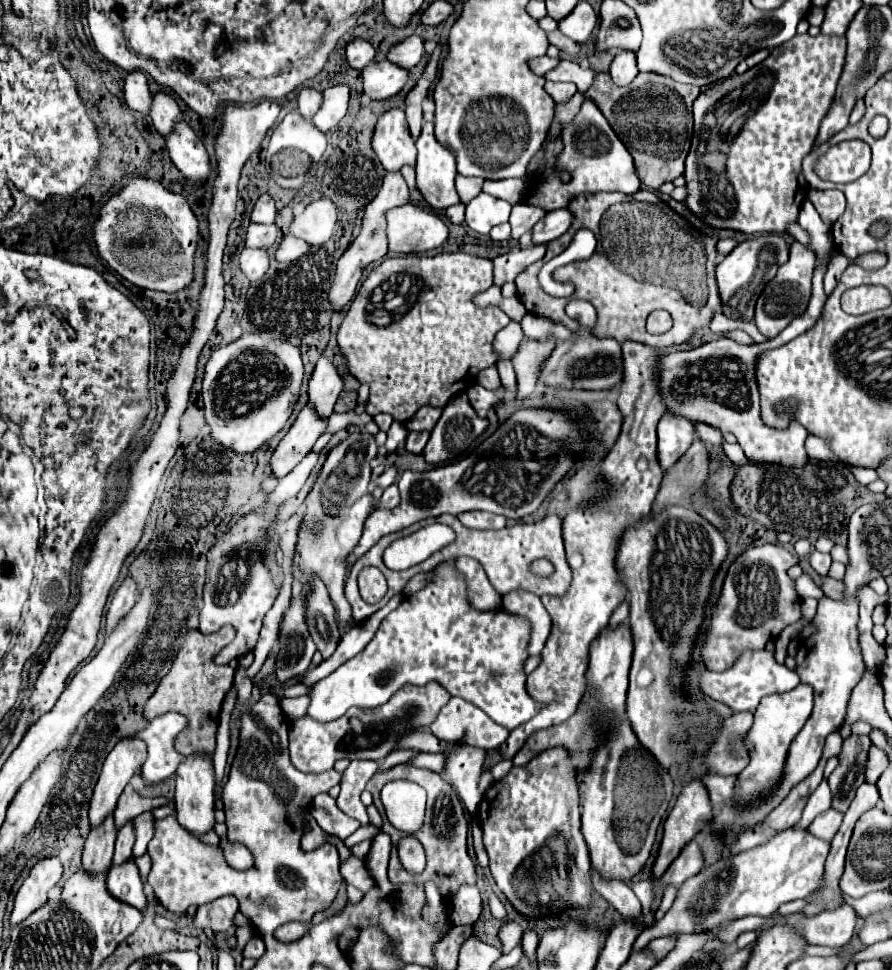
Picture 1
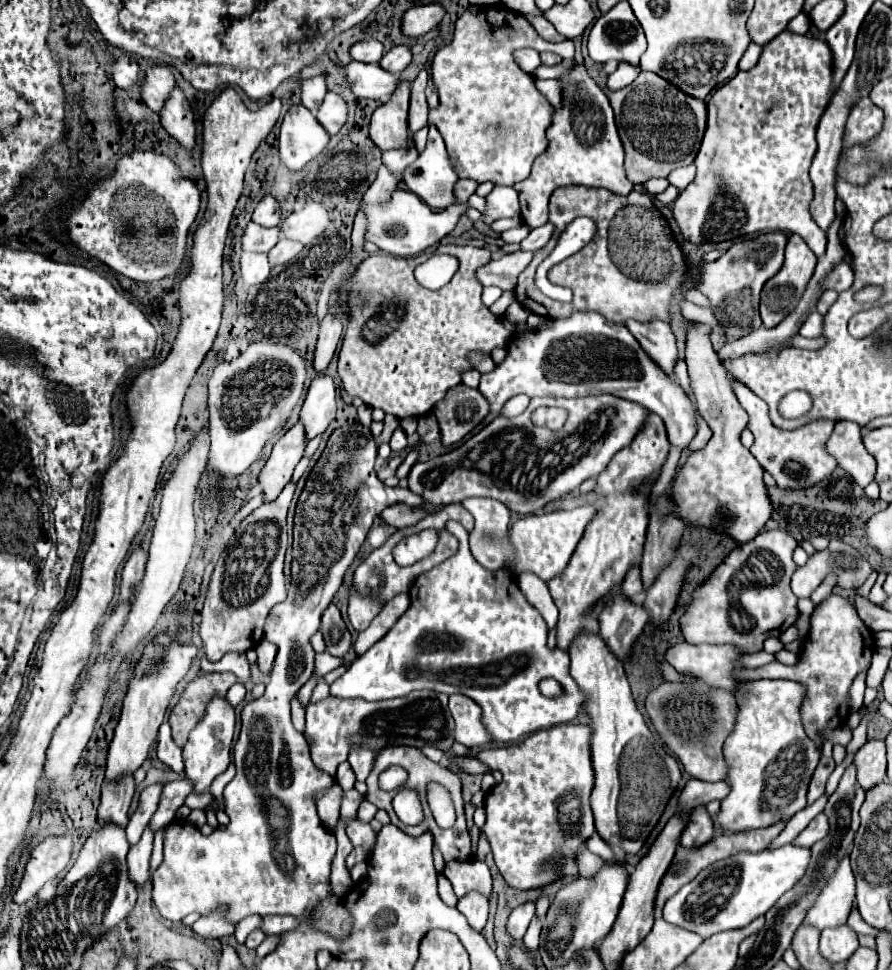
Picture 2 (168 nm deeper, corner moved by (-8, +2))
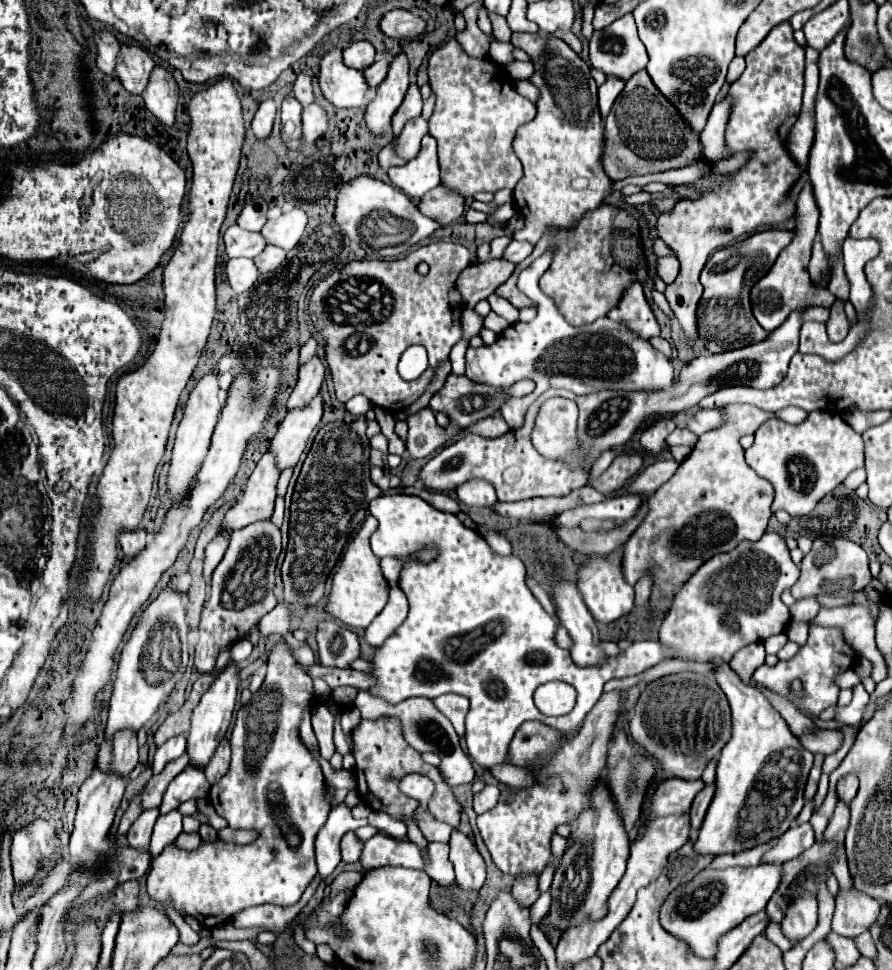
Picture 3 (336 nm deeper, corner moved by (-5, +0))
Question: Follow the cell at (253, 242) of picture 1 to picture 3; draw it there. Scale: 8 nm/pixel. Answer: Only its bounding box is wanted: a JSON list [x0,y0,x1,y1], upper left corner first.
[224,224,266,258]

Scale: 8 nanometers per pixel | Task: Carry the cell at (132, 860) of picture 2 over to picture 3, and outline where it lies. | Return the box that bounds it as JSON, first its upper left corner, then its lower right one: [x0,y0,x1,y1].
[128,808,160,848]

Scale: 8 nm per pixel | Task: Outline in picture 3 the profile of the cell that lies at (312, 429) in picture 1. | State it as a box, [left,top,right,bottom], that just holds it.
[220,454,280,534]

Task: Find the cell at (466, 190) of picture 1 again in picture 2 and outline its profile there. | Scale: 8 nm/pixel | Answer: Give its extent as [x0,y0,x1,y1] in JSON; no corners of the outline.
[457,180,479,202]

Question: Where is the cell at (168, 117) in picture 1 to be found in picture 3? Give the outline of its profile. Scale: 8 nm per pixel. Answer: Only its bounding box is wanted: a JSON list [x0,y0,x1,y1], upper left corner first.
[114,44,156,94]

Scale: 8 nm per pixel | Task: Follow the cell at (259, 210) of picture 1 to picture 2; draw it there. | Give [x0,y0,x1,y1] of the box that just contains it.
[253,194,281,226]

